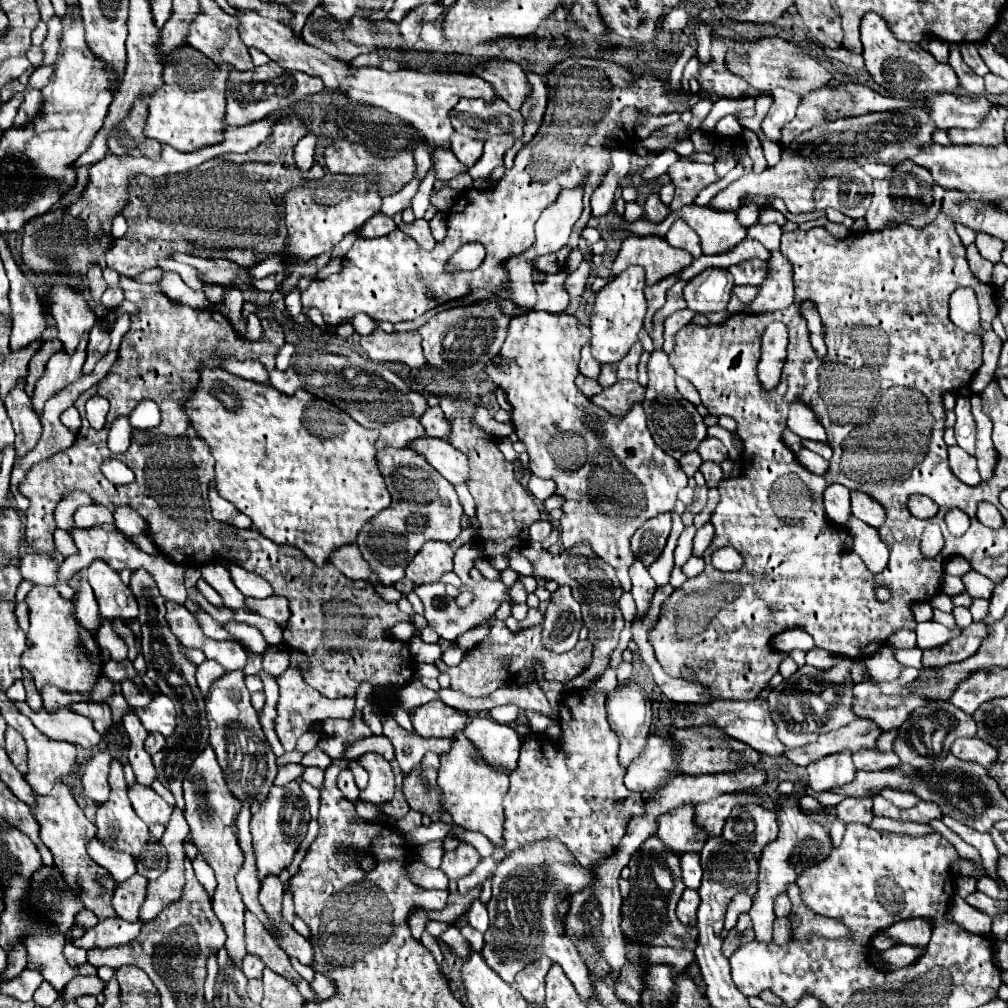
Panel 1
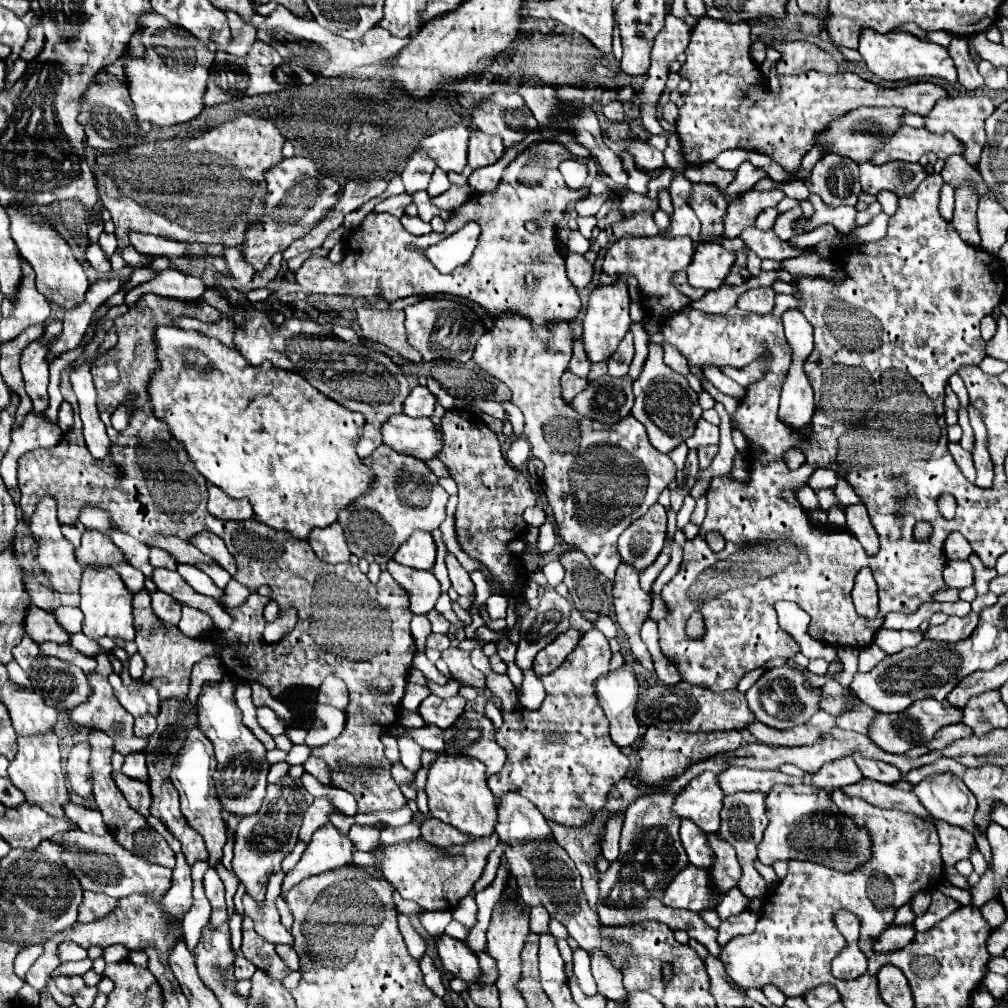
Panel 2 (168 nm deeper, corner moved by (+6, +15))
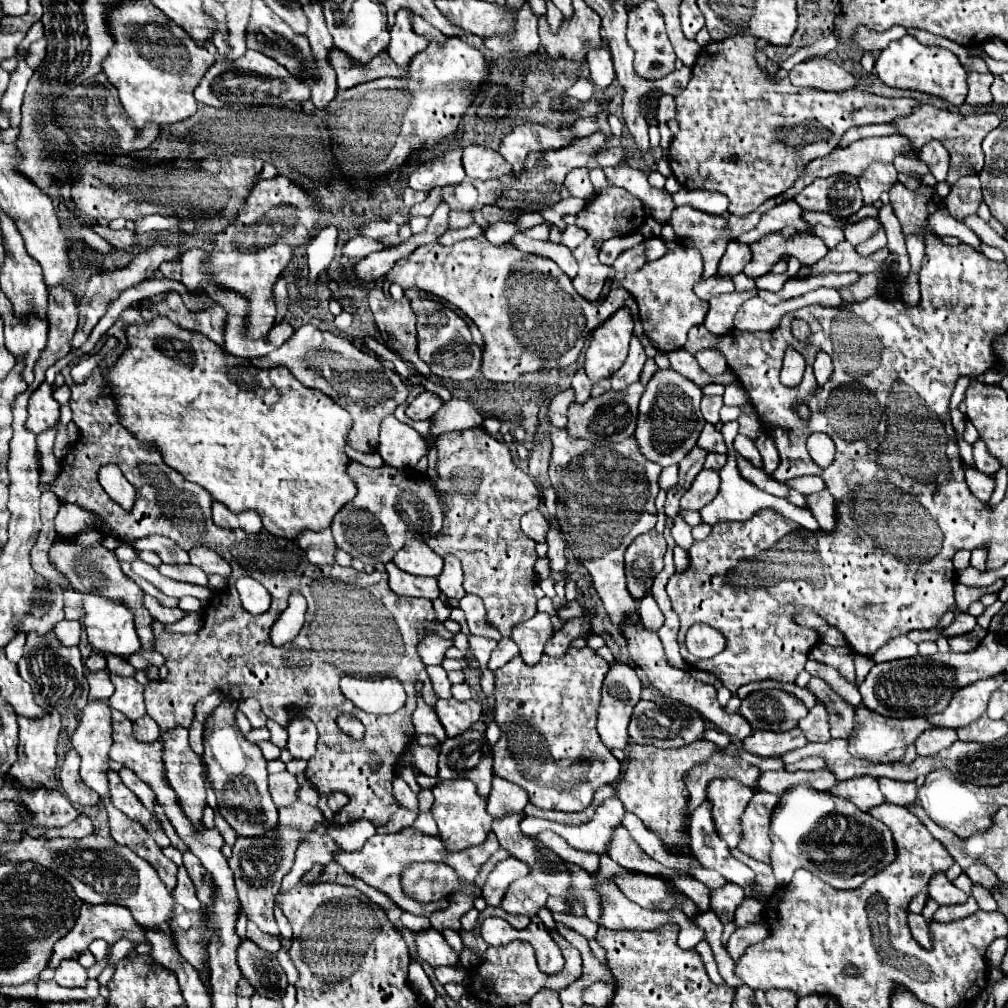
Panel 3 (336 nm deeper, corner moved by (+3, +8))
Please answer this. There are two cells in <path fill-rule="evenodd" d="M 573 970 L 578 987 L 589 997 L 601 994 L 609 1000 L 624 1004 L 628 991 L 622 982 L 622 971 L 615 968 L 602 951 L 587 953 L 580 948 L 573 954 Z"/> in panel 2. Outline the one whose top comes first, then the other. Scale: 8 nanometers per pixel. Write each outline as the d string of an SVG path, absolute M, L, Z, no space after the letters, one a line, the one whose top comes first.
M580 948L574 951L573 954L573 970L575 977L578 980L578 987L589 997L598 994L598 986L593 979L591 971L590 953L583 951Z
M602 951L590 953L591 971L593 979L598 986L598 992L602 996L614 1002L624 1004L627 1000L628 991L622 982L622 971L615 968L609 958Z

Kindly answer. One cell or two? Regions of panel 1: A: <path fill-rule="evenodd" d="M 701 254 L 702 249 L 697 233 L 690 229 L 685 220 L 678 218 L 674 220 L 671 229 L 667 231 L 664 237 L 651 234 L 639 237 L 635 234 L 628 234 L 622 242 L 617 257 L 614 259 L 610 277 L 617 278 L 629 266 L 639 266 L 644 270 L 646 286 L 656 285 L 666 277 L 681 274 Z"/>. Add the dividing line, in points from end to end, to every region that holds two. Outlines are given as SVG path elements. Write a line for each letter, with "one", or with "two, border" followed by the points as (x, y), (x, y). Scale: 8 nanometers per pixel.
A: two, border (663, 238), (674, 247), (683, 248), (694, 258)

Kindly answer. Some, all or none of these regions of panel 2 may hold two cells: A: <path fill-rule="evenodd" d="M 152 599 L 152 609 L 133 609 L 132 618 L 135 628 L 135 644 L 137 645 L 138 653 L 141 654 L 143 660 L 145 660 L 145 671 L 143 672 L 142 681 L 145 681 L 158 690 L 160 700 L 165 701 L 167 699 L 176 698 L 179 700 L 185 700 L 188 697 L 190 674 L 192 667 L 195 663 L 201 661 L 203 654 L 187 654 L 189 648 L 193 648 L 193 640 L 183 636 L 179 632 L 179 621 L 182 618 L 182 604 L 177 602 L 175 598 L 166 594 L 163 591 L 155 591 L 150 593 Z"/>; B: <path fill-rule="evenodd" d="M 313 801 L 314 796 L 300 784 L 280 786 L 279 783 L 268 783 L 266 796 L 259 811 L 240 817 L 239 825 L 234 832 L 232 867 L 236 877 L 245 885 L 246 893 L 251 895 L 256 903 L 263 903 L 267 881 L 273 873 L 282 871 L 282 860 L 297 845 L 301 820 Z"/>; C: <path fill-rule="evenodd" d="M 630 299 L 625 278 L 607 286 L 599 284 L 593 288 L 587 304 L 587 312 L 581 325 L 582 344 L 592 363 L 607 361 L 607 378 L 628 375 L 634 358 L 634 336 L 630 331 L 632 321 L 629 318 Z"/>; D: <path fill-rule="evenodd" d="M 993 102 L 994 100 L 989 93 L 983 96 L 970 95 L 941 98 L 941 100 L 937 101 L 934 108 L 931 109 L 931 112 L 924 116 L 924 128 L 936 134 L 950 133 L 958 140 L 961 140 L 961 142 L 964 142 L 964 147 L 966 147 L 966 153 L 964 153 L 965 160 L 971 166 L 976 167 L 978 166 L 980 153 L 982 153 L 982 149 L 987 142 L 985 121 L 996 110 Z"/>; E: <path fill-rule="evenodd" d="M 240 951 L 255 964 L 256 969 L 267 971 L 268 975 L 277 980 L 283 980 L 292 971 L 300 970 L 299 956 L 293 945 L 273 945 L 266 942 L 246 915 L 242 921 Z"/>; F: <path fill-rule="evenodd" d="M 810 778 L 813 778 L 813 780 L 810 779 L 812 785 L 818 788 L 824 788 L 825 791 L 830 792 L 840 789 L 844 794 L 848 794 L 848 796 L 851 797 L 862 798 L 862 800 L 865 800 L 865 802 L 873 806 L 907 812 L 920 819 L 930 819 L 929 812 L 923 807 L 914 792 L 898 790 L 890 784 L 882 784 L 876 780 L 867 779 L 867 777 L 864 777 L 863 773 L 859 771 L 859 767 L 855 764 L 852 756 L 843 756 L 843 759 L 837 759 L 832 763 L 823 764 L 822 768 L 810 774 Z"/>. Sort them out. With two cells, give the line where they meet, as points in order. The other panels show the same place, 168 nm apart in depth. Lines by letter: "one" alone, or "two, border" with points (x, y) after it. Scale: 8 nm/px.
A: two, border (152, 609), (151, 611), (160, 620), (177, 626)
B: one
C: two, border (629, 331), (622, 337), (616, 349), (608, 358), (608, 361)
D: one
E: two, border (276, 945), (275, 951), (291, 971)
F: two, border (863, 777), (856, 782), (839, 788)

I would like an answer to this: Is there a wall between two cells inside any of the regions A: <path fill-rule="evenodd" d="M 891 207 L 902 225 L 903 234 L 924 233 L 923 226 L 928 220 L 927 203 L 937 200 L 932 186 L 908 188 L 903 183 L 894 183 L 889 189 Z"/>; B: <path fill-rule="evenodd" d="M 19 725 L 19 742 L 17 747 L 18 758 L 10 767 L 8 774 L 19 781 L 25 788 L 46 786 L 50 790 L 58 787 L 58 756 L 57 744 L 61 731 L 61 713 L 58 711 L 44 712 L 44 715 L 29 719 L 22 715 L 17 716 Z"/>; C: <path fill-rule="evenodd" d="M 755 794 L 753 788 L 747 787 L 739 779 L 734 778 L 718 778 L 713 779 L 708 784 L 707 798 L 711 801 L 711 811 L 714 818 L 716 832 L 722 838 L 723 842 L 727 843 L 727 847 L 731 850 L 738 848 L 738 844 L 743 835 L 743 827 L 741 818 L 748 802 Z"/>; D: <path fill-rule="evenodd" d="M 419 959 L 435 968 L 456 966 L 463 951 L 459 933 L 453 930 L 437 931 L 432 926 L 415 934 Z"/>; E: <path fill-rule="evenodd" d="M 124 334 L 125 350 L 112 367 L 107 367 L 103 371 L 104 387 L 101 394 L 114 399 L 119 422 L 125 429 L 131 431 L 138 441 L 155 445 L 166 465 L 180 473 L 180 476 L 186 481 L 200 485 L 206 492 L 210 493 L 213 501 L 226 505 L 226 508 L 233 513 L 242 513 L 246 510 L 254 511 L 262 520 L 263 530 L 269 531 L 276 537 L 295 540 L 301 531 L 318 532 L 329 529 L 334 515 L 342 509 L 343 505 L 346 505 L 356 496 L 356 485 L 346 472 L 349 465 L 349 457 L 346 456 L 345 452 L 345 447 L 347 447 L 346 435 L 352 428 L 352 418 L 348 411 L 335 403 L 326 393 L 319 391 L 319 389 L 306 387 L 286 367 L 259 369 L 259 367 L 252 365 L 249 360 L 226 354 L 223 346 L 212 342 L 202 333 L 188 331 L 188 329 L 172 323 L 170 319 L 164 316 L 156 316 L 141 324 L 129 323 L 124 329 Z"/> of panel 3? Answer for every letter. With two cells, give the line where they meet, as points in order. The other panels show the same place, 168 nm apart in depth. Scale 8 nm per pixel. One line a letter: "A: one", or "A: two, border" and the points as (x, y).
A: one
B: one
C: one
D: two, border (441, 931), (443, 938), (458, 956)
E: one

